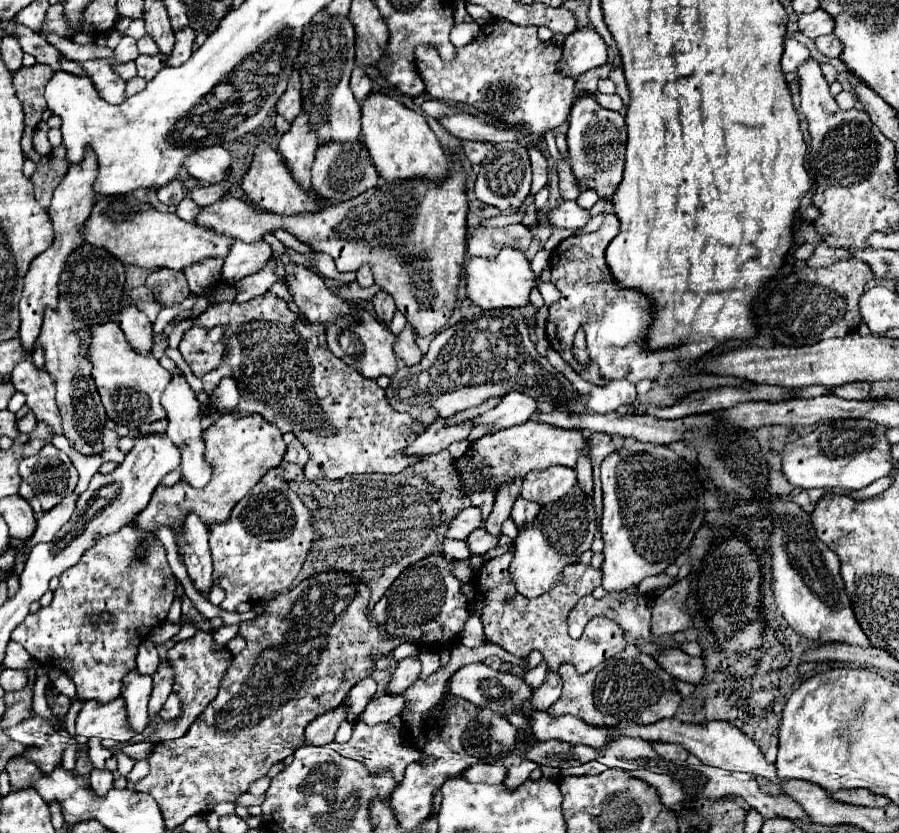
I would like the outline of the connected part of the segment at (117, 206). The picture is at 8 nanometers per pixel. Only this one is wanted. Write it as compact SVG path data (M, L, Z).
M133 194L111 198L99 196L81 234L89 244L109 250L123 264L171 270L185 270L209 256L225 258L233 244L231 238L219 236L207 228L197 226L195 222L185 222L177 214L157 212L151 204L139 202Z

